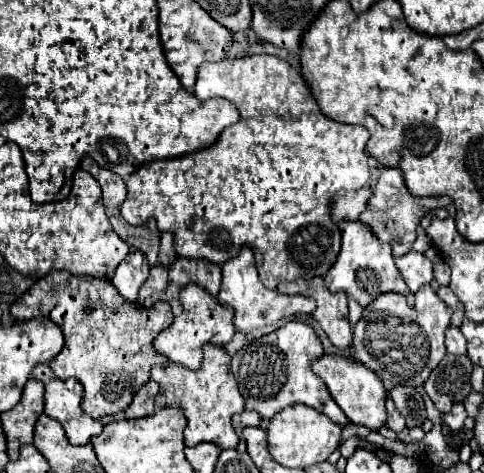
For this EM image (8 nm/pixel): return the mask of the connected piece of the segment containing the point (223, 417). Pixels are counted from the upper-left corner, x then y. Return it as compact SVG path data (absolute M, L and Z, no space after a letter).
M217 345L203 347L203 353L205 357L199 371L191 371L175 363L169 363L165 367L153 367L151 379L155 379L161 387L155 403L157 407L175 407L183 411L187 419L185 445L191 447L197 443L215 443L221 449L235 449L239 443L239 437L231 427L231 417L235 413L241 413L245 409L245 403L229 371L231 355Z

